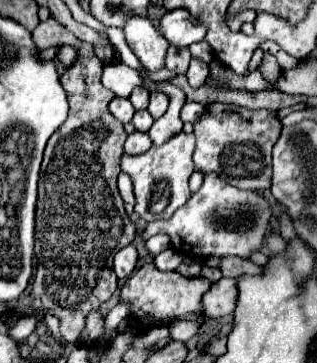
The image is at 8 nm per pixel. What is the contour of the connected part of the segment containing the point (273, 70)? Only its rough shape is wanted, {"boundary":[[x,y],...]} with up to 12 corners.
{"boundary":[[265,55],[259,69],[269,83],[283,73],[273,55]]}

